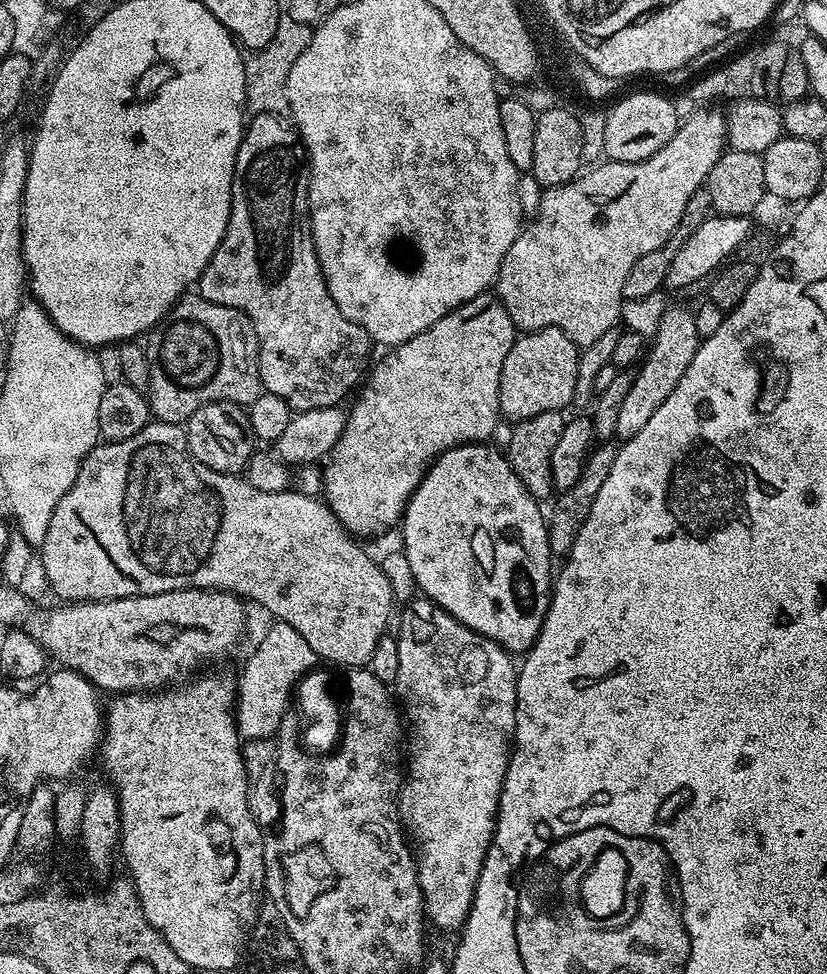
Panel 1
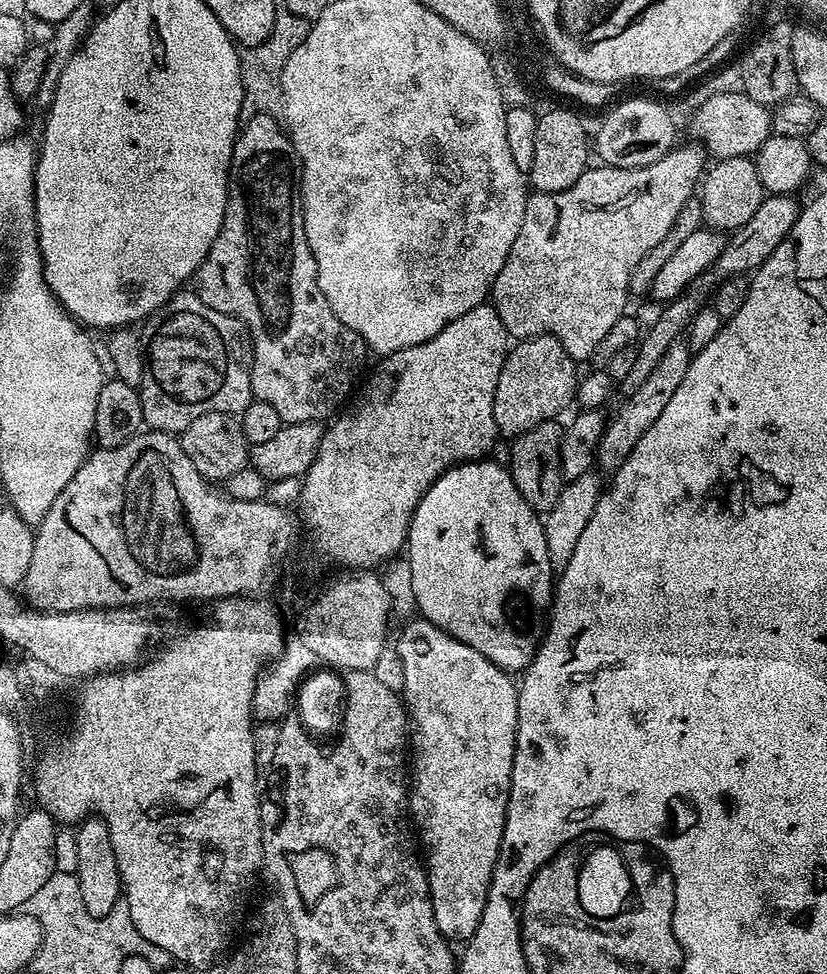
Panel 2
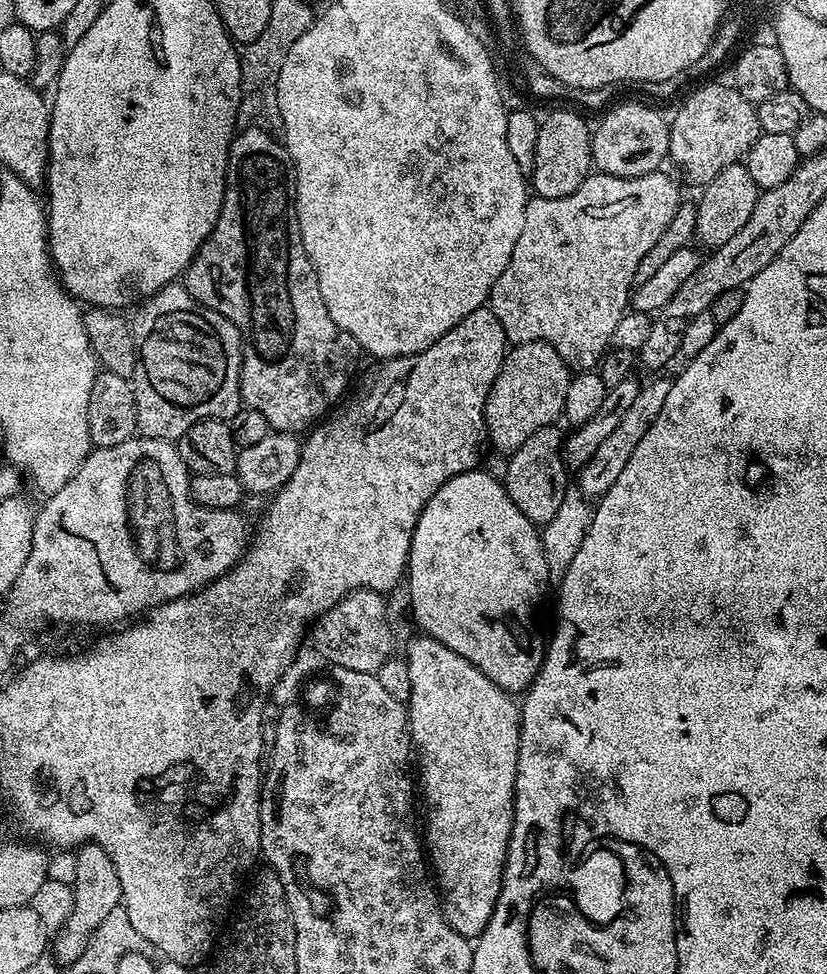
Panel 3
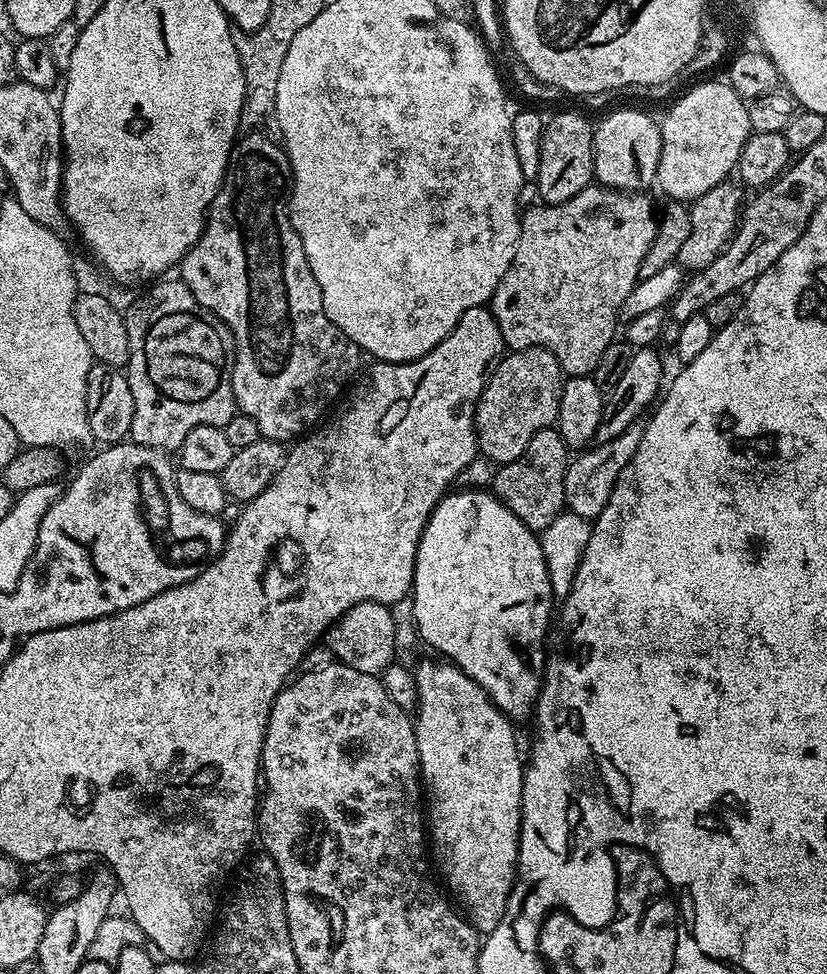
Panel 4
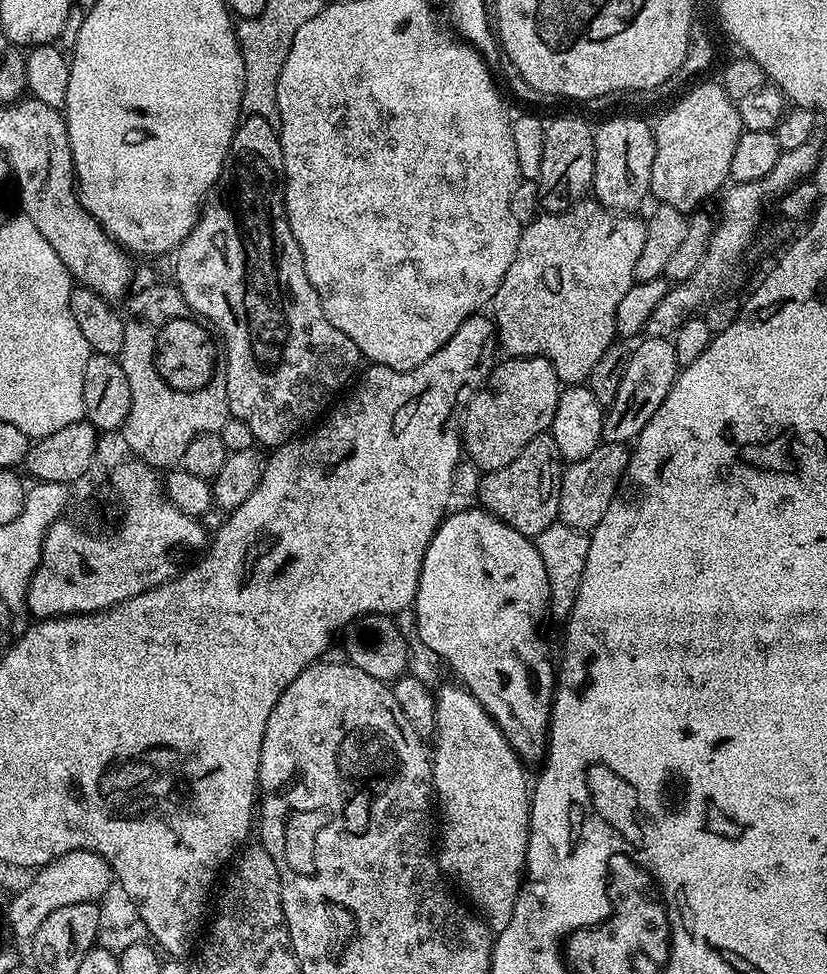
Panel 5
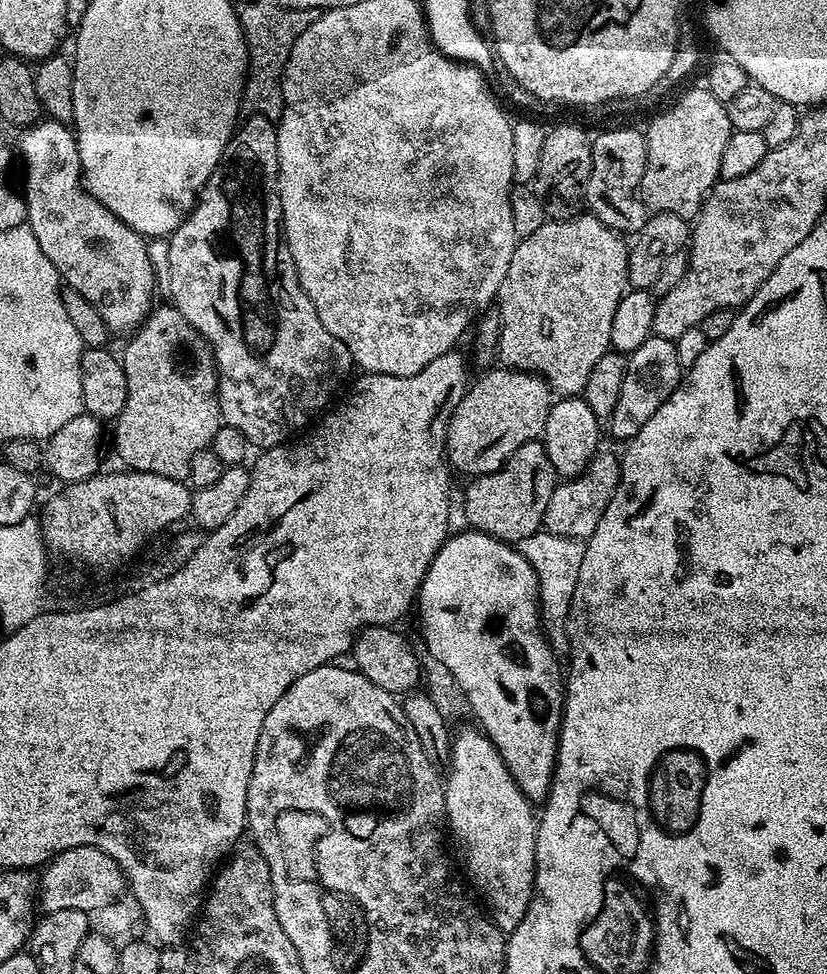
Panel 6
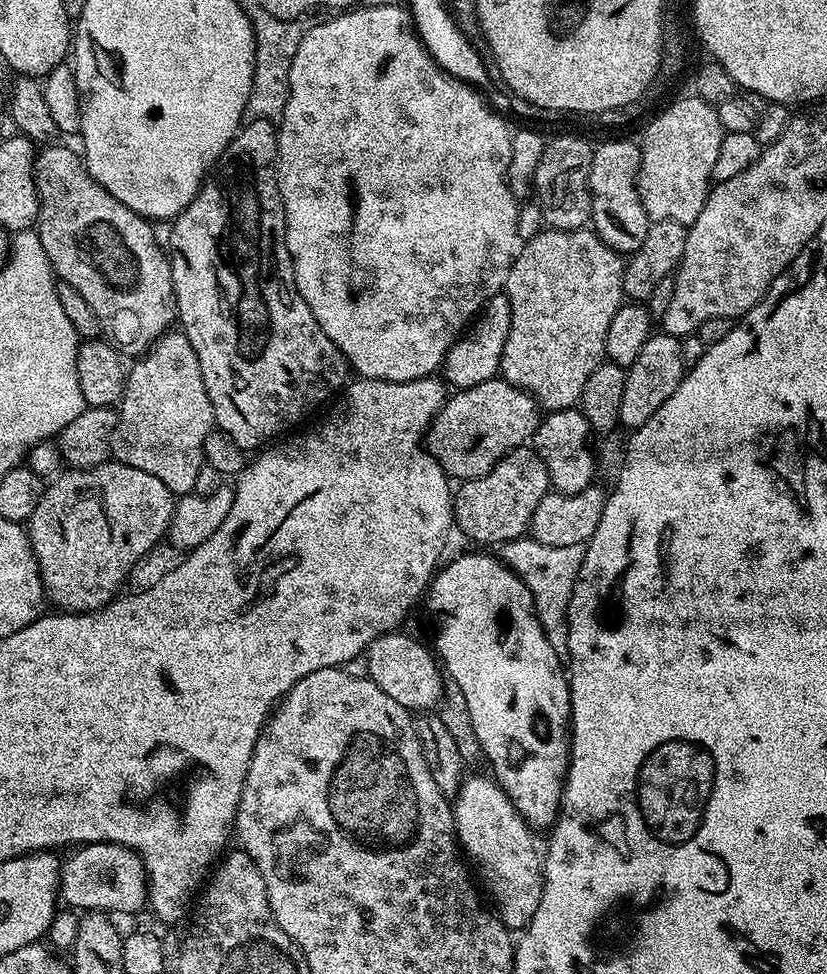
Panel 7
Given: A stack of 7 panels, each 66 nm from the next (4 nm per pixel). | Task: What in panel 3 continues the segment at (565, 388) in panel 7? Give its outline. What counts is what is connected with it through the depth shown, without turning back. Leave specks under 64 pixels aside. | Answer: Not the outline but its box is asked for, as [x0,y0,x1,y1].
[490,170,682,369]

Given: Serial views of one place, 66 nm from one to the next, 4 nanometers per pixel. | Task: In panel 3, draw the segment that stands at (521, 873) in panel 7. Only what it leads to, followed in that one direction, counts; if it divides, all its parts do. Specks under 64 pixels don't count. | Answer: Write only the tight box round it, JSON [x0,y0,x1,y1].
[406,634,520,938]

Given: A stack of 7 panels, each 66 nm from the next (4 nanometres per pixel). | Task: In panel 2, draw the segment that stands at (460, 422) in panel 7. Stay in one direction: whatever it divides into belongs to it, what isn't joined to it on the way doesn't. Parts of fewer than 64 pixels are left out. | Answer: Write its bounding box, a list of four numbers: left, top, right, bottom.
[494,336,578,438]

